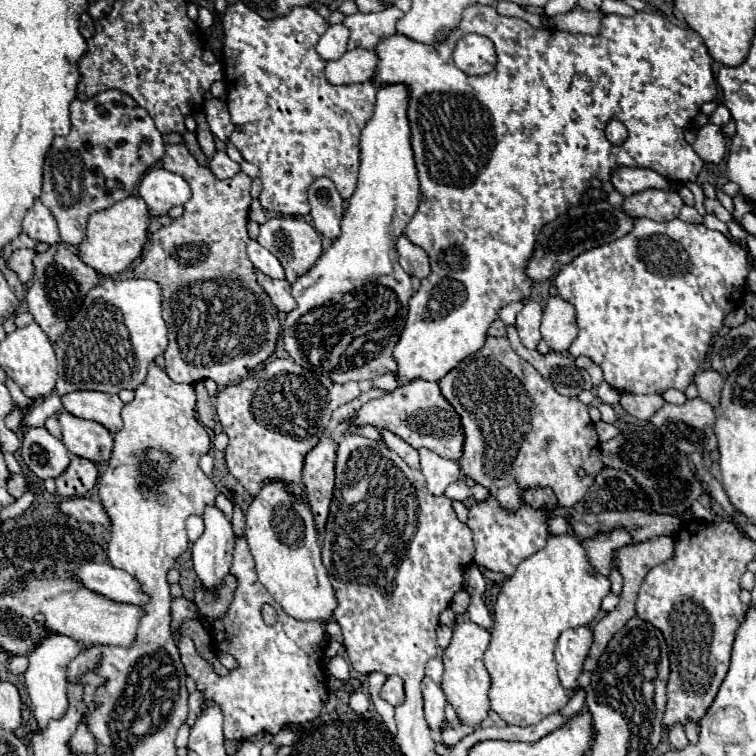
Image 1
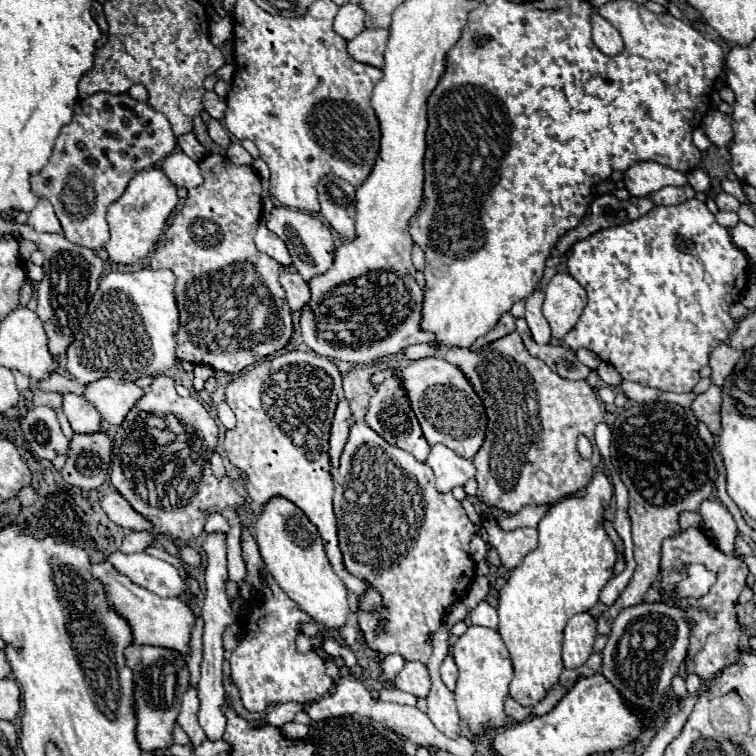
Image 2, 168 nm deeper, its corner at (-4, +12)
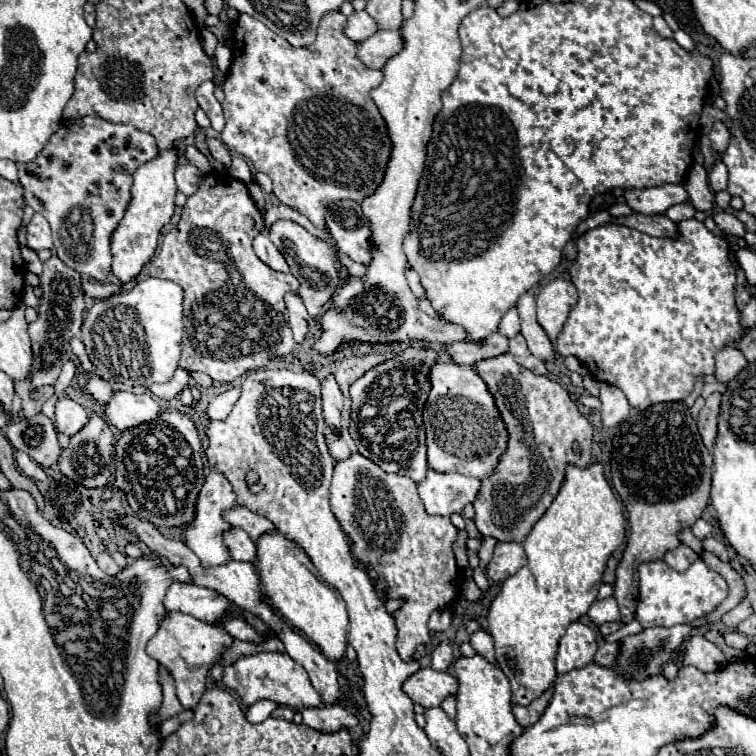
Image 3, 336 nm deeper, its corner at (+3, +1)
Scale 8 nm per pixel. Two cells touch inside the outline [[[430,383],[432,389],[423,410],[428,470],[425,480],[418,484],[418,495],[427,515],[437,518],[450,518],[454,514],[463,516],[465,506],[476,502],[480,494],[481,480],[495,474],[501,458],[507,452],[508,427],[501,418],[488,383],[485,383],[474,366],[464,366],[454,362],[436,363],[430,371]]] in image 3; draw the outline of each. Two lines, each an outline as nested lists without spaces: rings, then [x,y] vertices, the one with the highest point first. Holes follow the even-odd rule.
[[[454,362],[436,363],[430,371],[430,383],[432,389],[423,410],[428,469],[437,473],[461,473],[480,480],[492,477],[507,452],[509,433],[488,383],[485,383],[474,366]]]
[[[428,469],[425,480],[418,484],[418,495],[427,515],[437,518],[450,518],[454,514],[463,516],[465,506],[476,502],[481,485],[480,479],[466,477],[461,473],[437,473]]]

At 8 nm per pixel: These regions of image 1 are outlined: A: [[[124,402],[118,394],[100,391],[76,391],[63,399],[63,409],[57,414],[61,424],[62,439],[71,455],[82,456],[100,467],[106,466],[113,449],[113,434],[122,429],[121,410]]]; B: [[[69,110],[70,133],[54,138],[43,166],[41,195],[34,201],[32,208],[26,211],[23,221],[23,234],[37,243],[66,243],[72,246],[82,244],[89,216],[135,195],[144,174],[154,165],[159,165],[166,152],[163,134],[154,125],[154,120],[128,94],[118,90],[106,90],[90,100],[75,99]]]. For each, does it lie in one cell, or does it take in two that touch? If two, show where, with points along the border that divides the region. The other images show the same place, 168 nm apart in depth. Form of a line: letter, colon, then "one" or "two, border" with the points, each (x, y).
A: two, border (63, 409), (79, 417), (98, 421), (112, 434)
B: two, border (39, 199), (55, 221), (61, 242)

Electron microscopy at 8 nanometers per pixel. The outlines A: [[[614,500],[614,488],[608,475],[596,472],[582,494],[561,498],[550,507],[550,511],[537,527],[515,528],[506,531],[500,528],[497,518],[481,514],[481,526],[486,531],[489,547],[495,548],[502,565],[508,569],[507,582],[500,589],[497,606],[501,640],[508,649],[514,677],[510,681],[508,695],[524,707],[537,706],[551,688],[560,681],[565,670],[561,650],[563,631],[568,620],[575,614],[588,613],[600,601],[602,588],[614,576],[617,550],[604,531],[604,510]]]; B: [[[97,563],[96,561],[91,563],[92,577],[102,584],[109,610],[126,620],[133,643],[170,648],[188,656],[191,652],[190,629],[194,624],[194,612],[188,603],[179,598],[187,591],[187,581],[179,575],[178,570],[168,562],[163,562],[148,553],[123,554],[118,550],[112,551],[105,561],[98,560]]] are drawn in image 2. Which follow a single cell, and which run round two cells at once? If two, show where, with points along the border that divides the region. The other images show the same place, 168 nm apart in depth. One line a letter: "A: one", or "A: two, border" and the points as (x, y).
A: two, border (537, 527), (538, 538), (535, 548), (516, 567), (508, 570)
B: two, border (104, 561), (107, 561), (134, 583), (146, 587), (162, 597), (178, 597)

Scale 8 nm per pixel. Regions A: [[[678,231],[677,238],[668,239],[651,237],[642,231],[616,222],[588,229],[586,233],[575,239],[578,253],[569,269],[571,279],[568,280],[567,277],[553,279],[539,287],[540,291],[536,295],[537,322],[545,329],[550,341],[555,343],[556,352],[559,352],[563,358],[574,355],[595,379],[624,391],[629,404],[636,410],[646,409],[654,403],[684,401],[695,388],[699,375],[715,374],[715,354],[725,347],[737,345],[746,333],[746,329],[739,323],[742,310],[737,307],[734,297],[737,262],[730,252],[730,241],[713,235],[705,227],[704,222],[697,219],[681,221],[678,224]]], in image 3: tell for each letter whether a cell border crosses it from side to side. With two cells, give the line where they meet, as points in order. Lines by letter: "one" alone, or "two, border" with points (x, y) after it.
A: two, border (571, 280), (577, 289), (577, 299), (570, 308), (555, 342)

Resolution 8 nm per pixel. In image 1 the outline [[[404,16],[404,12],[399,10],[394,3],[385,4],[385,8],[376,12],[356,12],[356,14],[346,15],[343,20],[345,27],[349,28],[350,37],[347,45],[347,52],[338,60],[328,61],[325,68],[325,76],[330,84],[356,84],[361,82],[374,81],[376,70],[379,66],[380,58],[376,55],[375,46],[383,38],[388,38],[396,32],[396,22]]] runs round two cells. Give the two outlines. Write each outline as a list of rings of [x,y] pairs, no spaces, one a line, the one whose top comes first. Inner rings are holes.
[[[394,3],[385,4],[385,8],[380,11],[358,11],[356,14],[346,15],[343,24],[350,32],[347,50],[375,49],[380,40],[397,34],[395,26],[401,16],[404,16],[404,12],[394,6]]]
[[[375,49],[347,50],[338,60],[328,61],[325,76],[330,84],[356,84],[374,81],[380,58]]]

